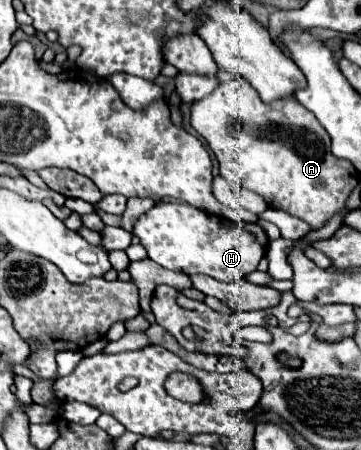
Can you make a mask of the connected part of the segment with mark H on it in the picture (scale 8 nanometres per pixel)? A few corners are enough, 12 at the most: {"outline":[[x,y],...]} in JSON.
{"outline":[[155,205],[133,233],[149,259],[225,283],[269,243],[257,223]]}

